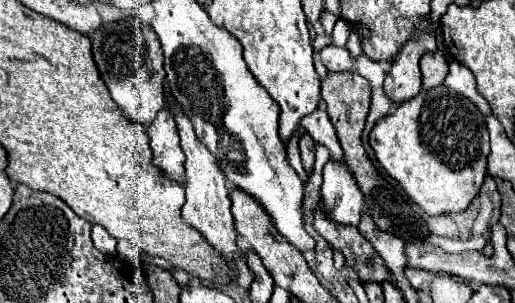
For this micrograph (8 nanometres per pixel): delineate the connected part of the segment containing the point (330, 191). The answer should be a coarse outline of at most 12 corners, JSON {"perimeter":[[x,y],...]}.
{"perimeter":[[324,166],[322,212],[340,226],[358,226],[364,208],[352,172]]}

